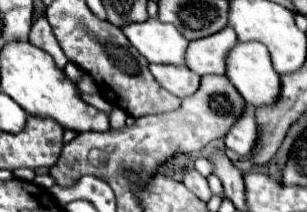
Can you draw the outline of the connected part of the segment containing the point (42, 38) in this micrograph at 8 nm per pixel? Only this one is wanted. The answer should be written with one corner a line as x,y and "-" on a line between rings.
39,16
35,22
33,22
33,28
31,28
31,34
29,34
29,40
33,46
45,50
47,54
53,54
53,60
59,68
65,68
67,64
67,58
61,50
61,46
57,46
57,38
53,38
53,32
51,32
51,26
47,22
45,16

